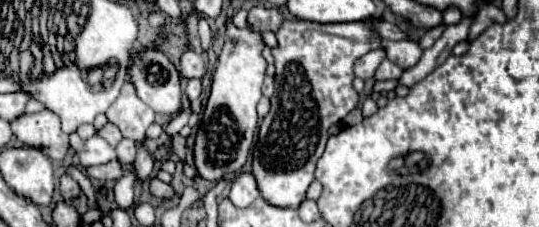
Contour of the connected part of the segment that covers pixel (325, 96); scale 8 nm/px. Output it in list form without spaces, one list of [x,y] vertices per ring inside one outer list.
[[[285,19],[277,31],[279,47],[273,49],[275,57],[275,95],[271,97],[271,111],[259,125],[259,139],[253,149],[253,175],[257,179],[259,191],[271,205],[277,207],[299,207],[305,199],[305,191],[315,179],[315,165],[323,155],[325,143],[329,139],[329,127],[345,119],[349,111],[359,105],[359,93],[353,89],[353,65],[357,59],[373,49],[379,49],[381,37],[375,31],[377,23],[353,21],[353,23],[313,23],[313,21],[289,21]]]

